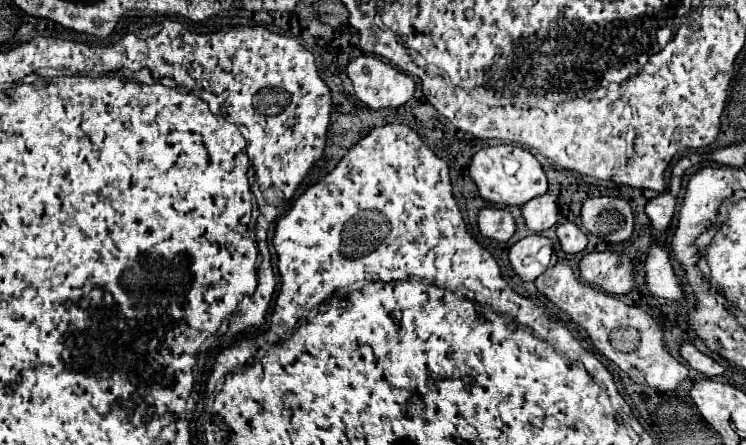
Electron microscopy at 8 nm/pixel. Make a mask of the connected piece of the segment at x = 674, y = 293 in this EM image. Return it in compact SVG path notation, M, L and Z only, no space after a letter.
M653 241L651 249L645 257L645 285L651 295L665 297L665 299L681 299L681 283L677 281L669 255L663 245Z

